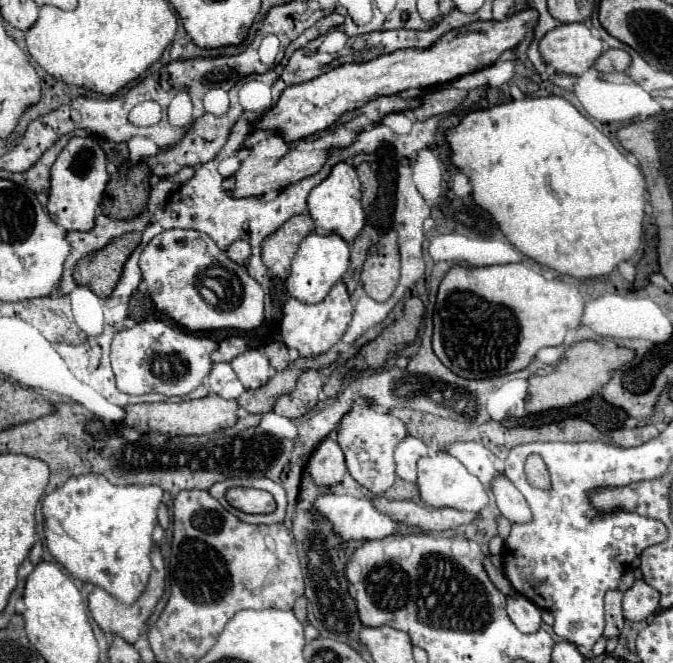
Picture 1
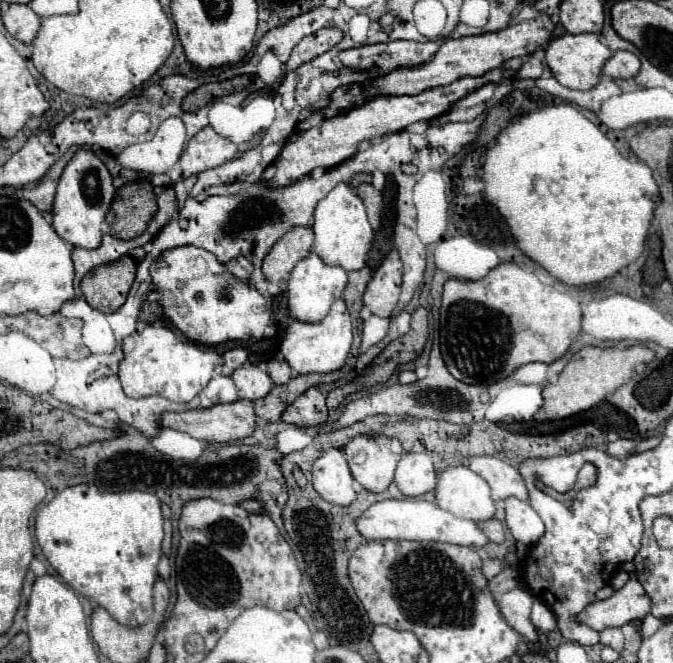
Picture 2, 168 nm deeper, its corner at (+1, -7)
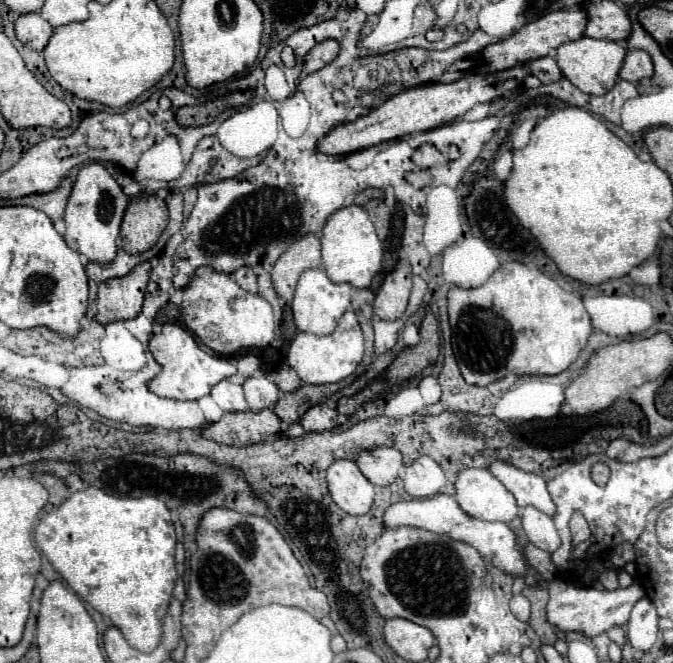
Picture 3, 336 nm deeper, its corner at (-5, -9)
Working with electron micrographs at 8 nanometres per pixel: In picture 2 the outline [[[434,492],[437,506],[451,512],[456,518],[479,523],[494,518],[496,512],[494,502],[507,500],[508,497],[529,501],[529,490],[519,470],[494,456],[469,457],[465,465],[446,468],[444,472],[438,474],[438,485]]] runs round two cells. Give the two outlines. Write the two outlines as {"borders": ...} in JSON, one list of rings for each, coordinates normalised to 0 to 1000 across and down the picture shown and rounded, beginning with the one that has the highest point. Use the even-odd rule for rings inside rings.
{"borders":[[[[704,688],[694,692],[692,701],[725,727],[734,757],[755,750],[786,756],[786,739],[777,718],[755,697],[734,688]]],[[[692,700],[654,712],[645,742],[648,762],[678,781],[712,789],[734,781],[737,763],[730,751],[728,732]]]]}

